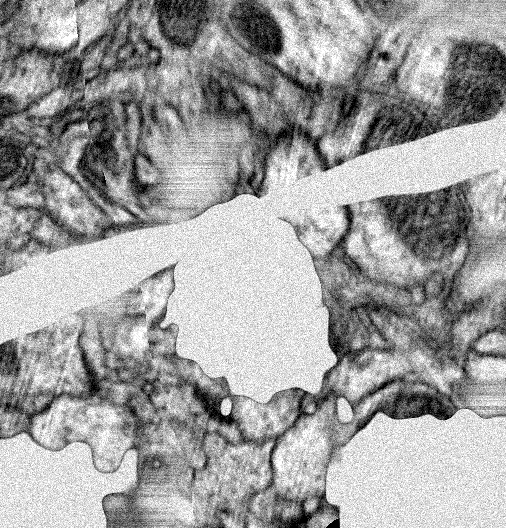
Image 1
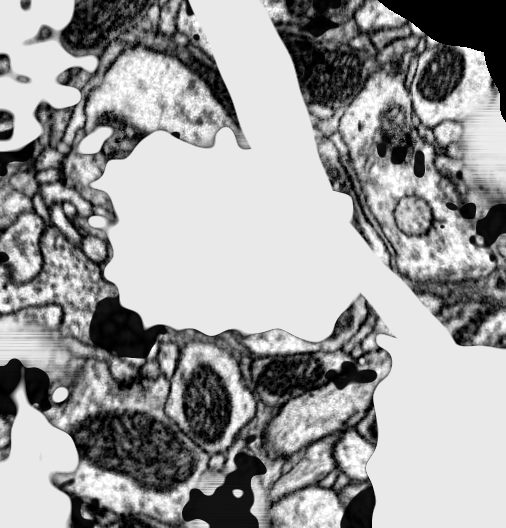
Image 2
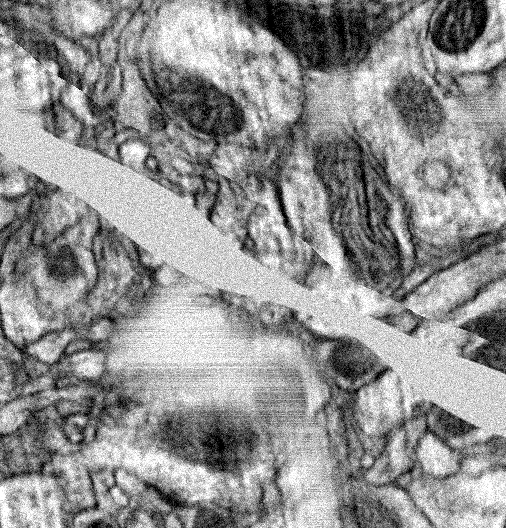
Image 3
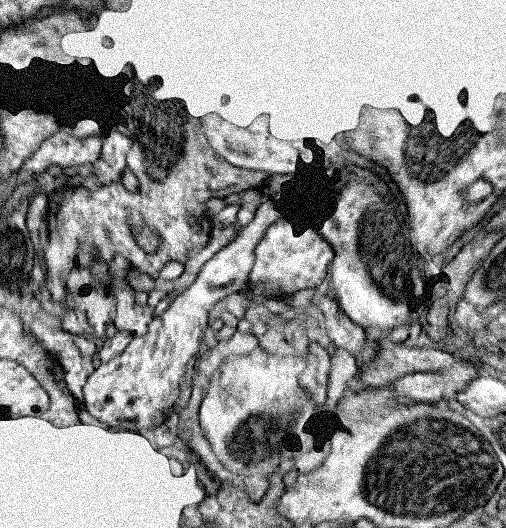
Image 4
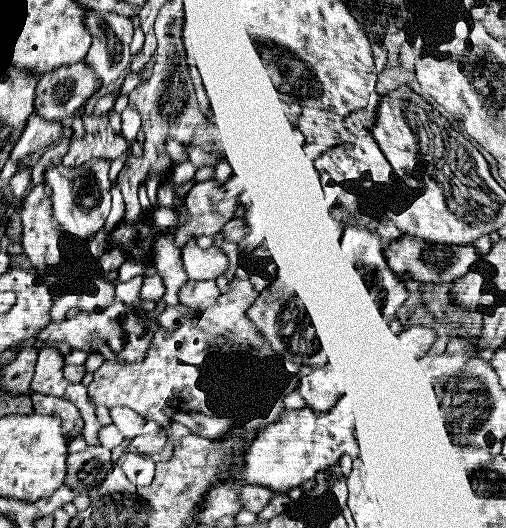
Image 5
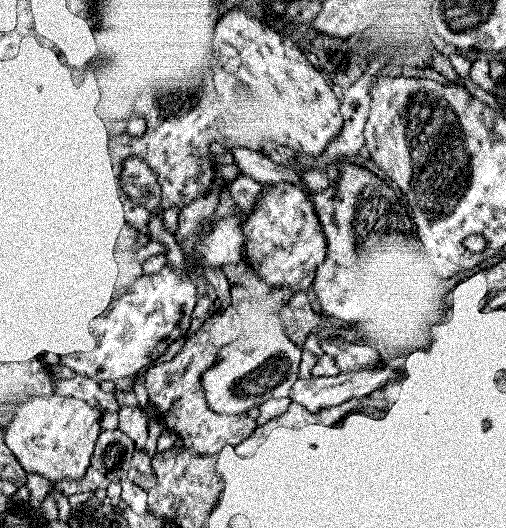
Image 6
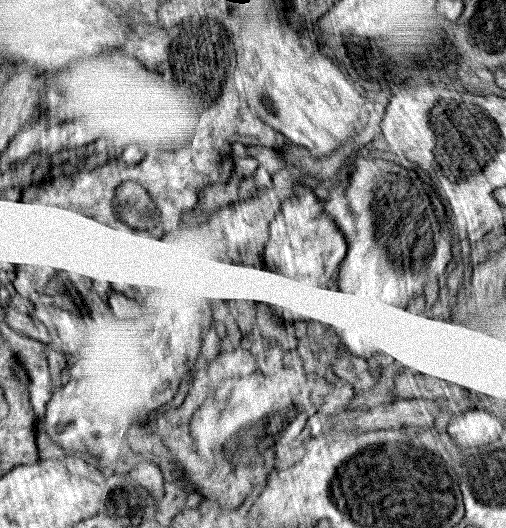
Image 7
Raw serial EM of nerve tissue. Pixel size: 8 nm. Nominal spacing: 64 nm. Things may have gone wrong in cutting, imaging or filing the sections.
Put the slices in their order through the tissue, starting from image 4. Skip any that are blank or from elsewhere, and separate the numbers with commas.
4, 7, 6, 1, 5, 3, 2

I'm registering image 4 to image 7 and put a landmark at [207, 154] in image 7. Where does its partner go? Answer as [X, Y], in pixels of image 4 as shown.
[184, 219]

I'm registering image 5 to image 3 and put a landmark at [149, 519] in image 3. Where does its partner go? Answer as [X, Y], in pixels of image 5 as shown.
[156, 429]

